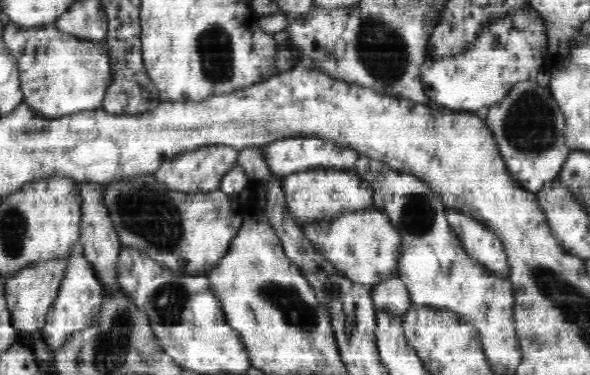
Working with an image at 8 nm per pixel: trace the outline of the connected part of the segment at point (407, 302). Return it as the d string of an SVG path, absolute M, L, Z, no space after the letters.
M388 276L372 288L375 307L386 313L404 316L412 306L408 289L398 276Z

